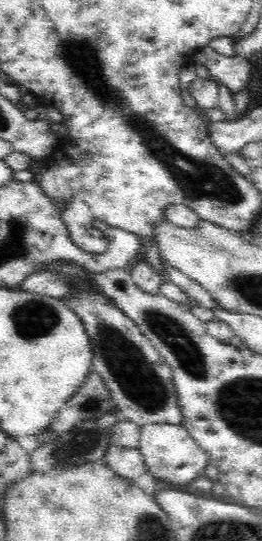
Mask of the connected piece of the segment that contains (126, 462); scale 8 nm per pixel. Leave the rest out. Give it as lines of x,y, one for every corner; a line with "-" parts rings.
110,444
106,448
104,458
111,470
133,482
148,472
143,455
138,448
125,448

